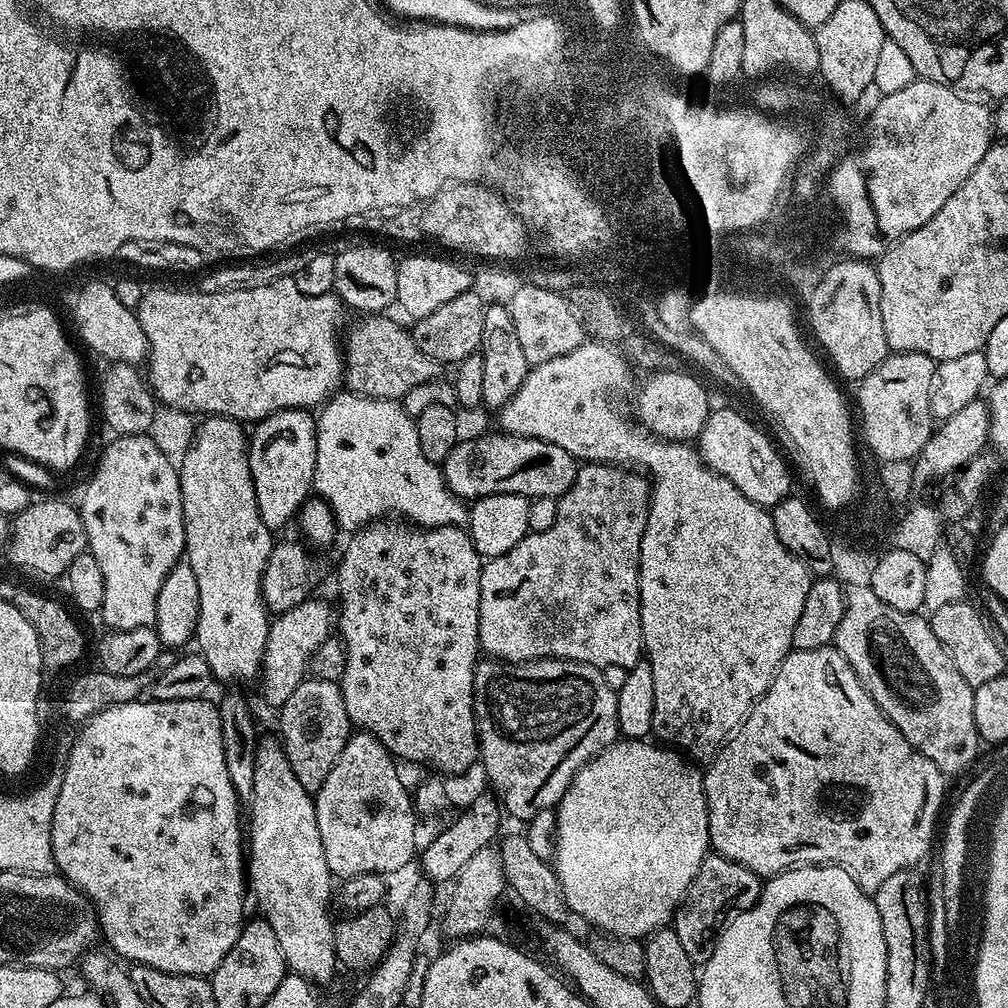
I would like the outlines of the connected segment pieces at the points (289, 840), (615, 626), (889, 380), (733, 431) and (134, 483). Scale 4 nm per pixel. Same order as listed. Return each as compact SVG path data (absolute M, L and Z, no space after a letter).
M275 735L259 741L254 754L253 794L246 806L246 884L256 895L259 915L274 930L287 971L306 978L311 984L323 986L338 972L334 950L334 916L328 913L328 899L334 896L334 877L326 862L326 850L322 850L322 834L318 834L316 801L298 782L290 762L284 757L284 746Z
M581 463L574 482L557 499L558 514L546 530L529 532L514 550L483 561L480 570L480 601L478 602L478 638L481 653L509 664L525 664L528 660L573 660L579 664L592 664L598 669L606 666L633 668L644 656L642 614L640 613L640 547L648 521L650 484L639 471L618 464Z
M892 352L885 358L878 367L870 374L866 374L864 379L859 381L856 392L856 404L860 407L860 420L858 416L858 424L864 427L864 440L868 443L868 448L880 460L885 460L884 464L888 466L899 465L899 460L908 460L908 462L915 461L916 457L920 455L922 446L926 446L926 442L932 437L934 431L934 417L932 414L932 407L930 406L930 386L932 379L936 373L937 361L932 360L926 354L918 354L917 352Z
M732 408L709 411L698 437L698 451L710 471L734 482L734 486L738 486L738 490L758 506L770 510L793 491L792 476L783 458L776 453L775 446L768 441L767 434Z
M141 434L138 436L116 436L113 439L113 444L110 443L103 449L100 458L100 464L96 467L96 472L92 476L91 480L88 481L86 487L83 489L84 497L78 500L78 507L80 510L80 517L84 523L84 529L88 535L88 546L87 551L94 554L94 558L98 558L98 567L102 570L102 578L106 581L106 598L102 598L102 606L100 607L98 616L99 619L102 618L108 623L107 627L112 630L134 630L135 628L150 628L155 625L156 622L156 607L158 606L158 590L162 590L162 582L166 578L166 574L170 574L170 570L176 565L181 563L182 557L184 556L184 515L182 514L182 490L180 489L180 473L178 471L177 465L173 461L168 460L166 454L162 452L152 441L152 437L148 434Z

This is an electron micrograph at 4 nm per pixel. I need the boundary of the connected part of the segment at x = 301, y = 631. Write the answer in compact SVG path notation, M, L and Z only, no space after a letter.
M309 598L304 600L294 610L286 610L279 613L269 623L268 637L266 638L266 650L264 660L260 663L260 696L272 707L278 710L298 690L298 686L309 675L308 663L312 660L314 650L322 646L334 632L334 608L324 600Z

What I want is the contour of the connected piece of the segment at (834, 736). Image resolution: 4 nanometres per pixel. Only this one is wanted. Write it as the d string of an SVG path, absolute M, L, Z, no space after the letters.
M829 646L819 648L818 650L793 650L789 652L788 657L782 662L782 666L776 672L776 677L772 680L772 685L766 690L766 694L761 700L756 702L752 707L748 717L745 718L743 724L732 733L731 740L712 757L707 765L704 777L704 793L706 794L706 802L708 803L708 842L711 851L717 856L725 856L734 862L738 862L742 866L746 866L749 870L761 878L771 878L777 876L779 872L787 872L790 868L803 868L810 864L838 864L841 868L846 869L853 878L859 882L861 888L869 894L875 894L878 886L882 886L882 882L886 882L886 878L891 878L893 874L898 874L903 868L912 868L923 858L928 852L928 847L932 844L932 835L937 835L938 824L936 828L936 815L940 812L940 803L944 800L944 780L945 773L941 772L938 766L934 766L934 762L930 762L930 758L926 758L916 748L910 746L910 742L906 742L906 738L902 734L902 730L898 730L898 726L894 726L894 722L890 722L890 718L886 718L886 714L882 714L882 710L874 702L874 698L870 698L870 694L866 694L866 690L862 686L862 682L854 674L854 670L850 666L850 662L846 662L846 658L835 648Z

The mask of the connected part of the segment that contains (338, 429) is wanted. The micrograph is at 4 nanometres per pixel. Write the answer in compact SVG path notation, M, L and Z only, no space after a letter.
M344 390L337 391L318 412L316 422L316 465L314 466L312 486L315 495L328 503L330 510L336 515L337 525L341 529L359 530L368 523L375 522L381 518L391 517L391 512L396 515L393 517L403 518L405 521L422 528L441 528L442 526L450 526L451 524L464 526L468 523L468 508L465 501L455 496L448 489L444 481L443 471L437 465L431 464L426 458L426 454L422 454L422 445L418 442L418 430L416 429L415 419L409 416L400 400L375 400L369 396L349 394Z

